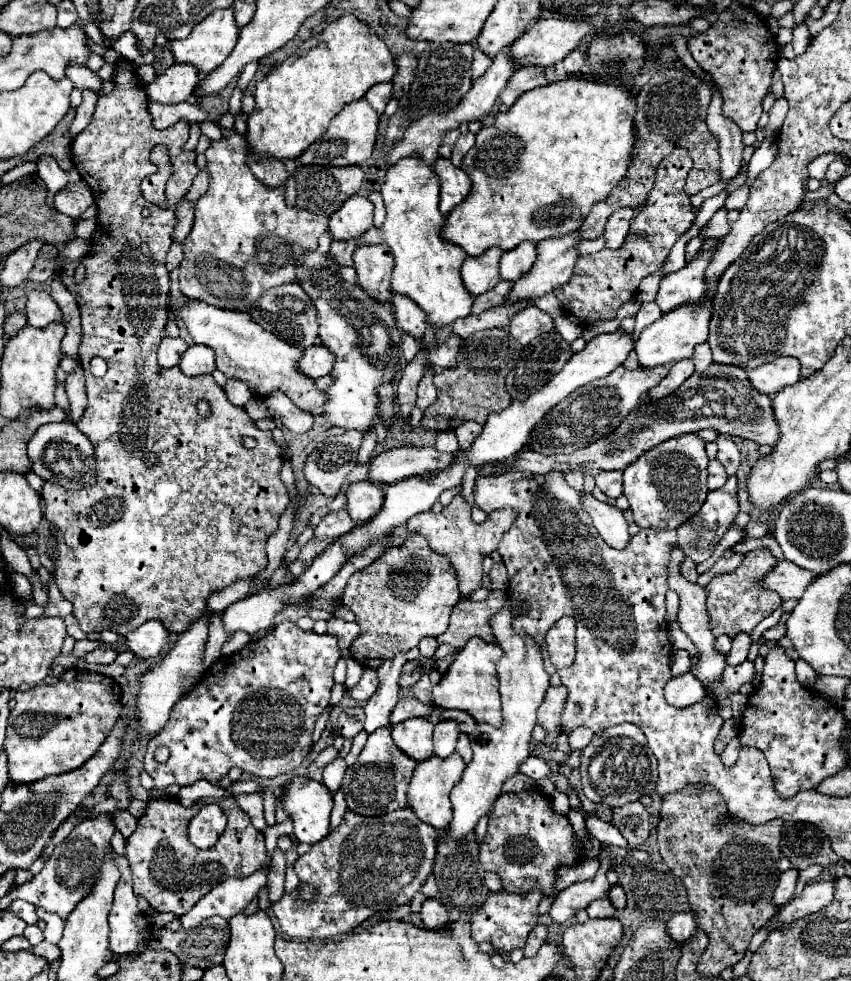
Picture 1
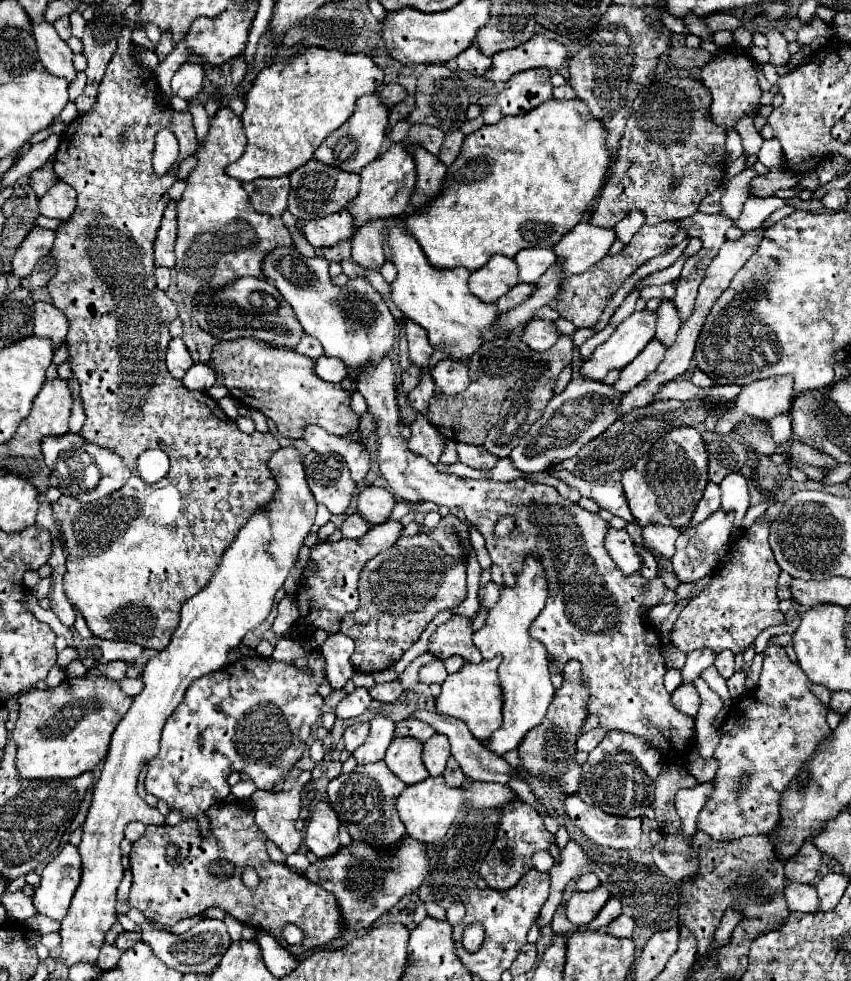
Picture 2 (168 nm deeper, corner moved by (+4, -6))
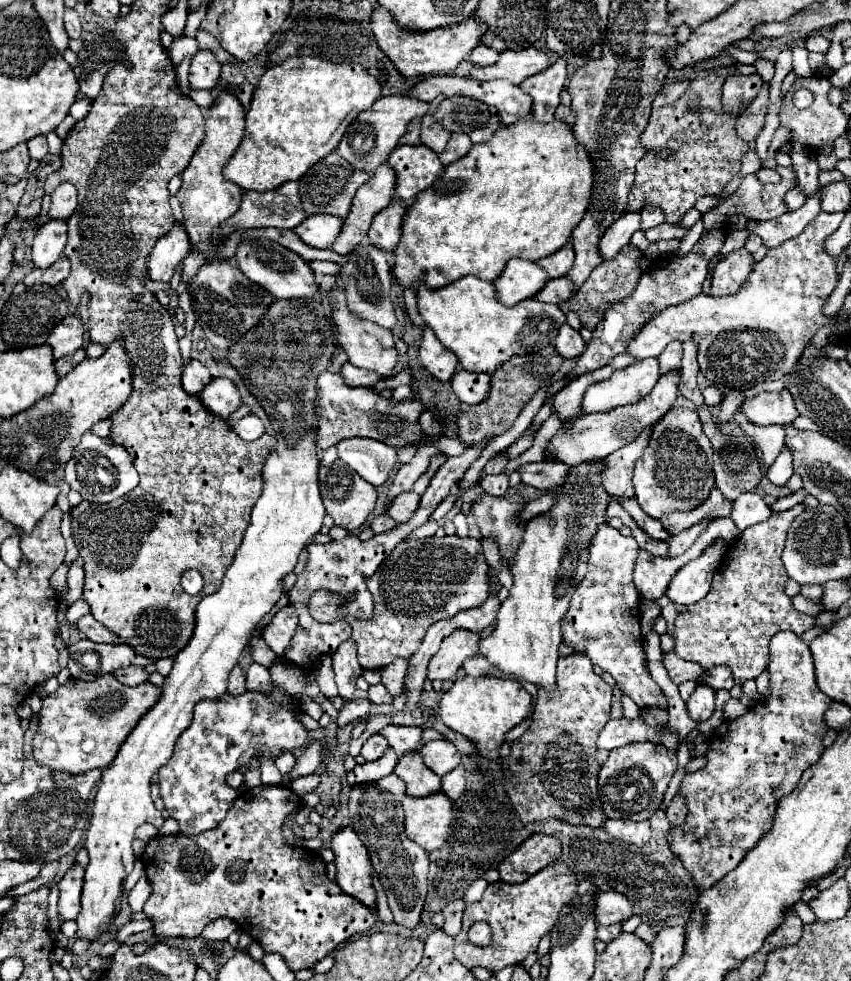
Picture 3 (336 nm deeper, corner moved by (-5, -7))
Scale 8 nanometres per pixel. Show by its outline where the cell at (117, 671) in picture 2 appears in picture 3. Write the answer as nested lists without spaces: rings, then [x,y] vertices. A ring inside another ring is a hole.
[[[131,665],[127,669],[121,669],[121,671],[115,671],[113,673],[123,685],[139,685],[139,683],[145,683],[149,679],[149,673],[143,669],[143,667],[137,667],[137,665]]]

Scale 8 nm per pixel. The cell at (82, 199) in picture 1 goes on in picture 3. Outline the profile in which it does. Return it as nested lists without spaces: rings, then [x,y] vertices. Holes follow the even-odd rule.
[[[61,183],[51,193],[51,219],[69,219],[77,207],[77,189],[71,183]]]

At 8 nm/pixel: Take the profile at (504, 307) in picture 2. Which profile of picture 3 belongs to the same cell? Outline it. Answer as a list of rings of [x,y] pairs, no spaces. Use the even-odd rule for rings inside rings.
[[[557,277],[557,279],[551,279],[543,287],[543,291],[537,295],[537,299],[541,299],[543,303],[563,303],[563,301],[569,301],[575,293],[577,293],[577,287],[573,285],[571,279]]]

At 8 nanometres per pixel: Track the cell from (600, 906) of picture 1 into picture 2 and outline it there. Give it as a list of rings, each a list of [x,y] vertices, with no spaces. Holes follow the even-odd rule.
[[[618,916],[616,920],[612,920],[606,928],[608,934],[616,936],[616,938],[630,938],[632,936],[632,928],[634,928],[634,920],[628,916]]]

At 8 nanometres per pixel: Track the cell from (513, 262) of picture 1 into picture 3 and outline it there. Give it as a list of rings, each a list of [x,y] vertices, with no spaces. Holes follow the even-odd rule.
[[[567,243],[567,245],[565,245],[565,247],[561,247],[557,253],[547,255],[547,257],[539,259],[539,261],[537,261],[537,265],[539,265],[539,267],[543,267],[543,269],[549,273],[549,277],[551,277],[551,279],[555,279],[555,277],[565,275],[565,273],[571,269],[573,259],[575,259],[573,245],[571,245],[571,243]]]

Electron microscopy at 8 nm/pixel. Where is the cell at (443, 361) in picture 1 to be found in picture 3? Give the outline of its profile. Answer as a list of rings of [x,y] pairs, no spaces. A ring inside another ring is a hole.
[[[465,369],[455,373],[451,379],[453,391],[467,405],[483,403],[489,397],[489,383],[491,383],[491,375],[473,375]]]

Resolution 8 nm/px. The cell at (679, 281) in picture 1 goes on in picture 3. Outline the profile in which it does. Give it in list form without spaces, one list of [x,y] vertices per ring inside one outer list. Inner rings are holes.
[[[669,343],[659,355],[659,373],[667,375],[671,371],[681,371],[681,343]]]

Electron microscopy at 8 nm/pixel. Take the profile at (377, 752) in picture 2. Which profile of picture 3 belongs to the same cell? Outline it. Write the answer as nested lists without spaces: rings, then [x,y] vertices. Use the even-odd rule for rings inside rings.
[[[387,749],[387,753],[373,761],[373,763],[363,763],[363,765],[357,765],[353,771],[357,775],[357,783],[373,783],[373,781],[379,781],[383,779],[385,775],[393,773],[395,765],[397,765],[397,755],[393,755],[393,751]]]

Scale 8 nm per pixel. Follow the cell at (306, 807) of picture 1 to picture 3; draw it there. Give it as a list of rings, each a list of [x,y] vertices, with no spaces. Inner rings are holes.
[[[351,827],[333,835],[333,853],[337,865],[337,885],[369,909],[377,907],[373,887],[373,867],[369,853]]]

